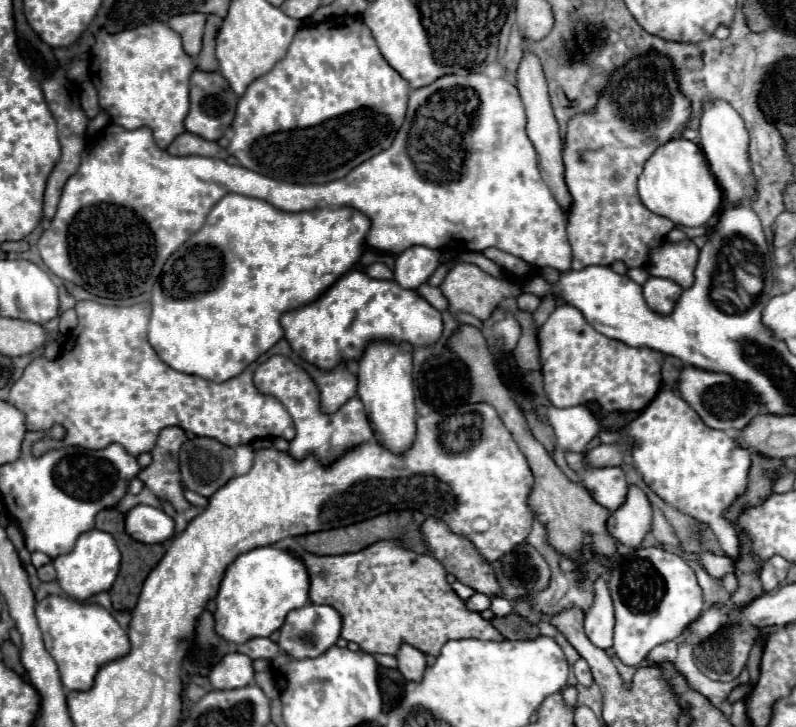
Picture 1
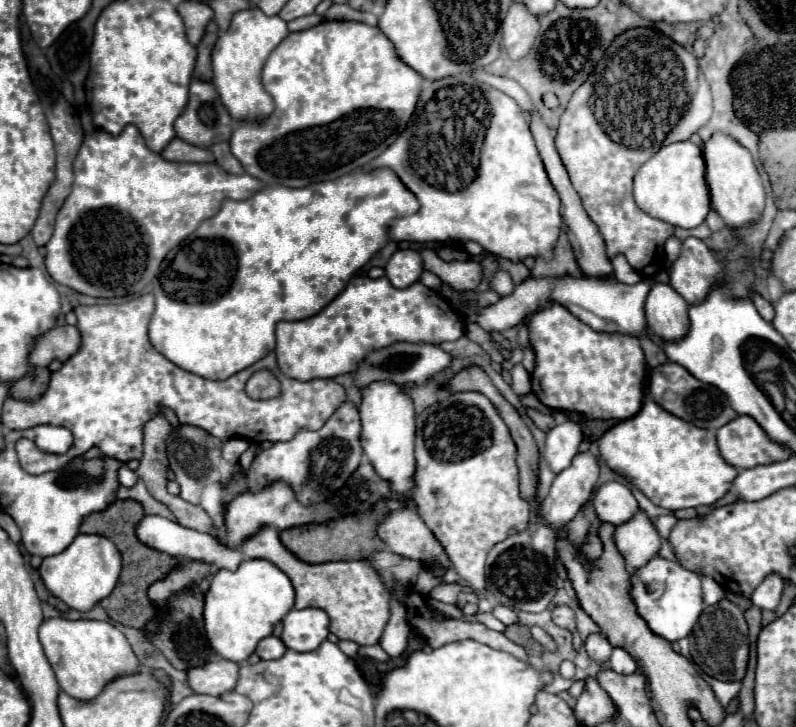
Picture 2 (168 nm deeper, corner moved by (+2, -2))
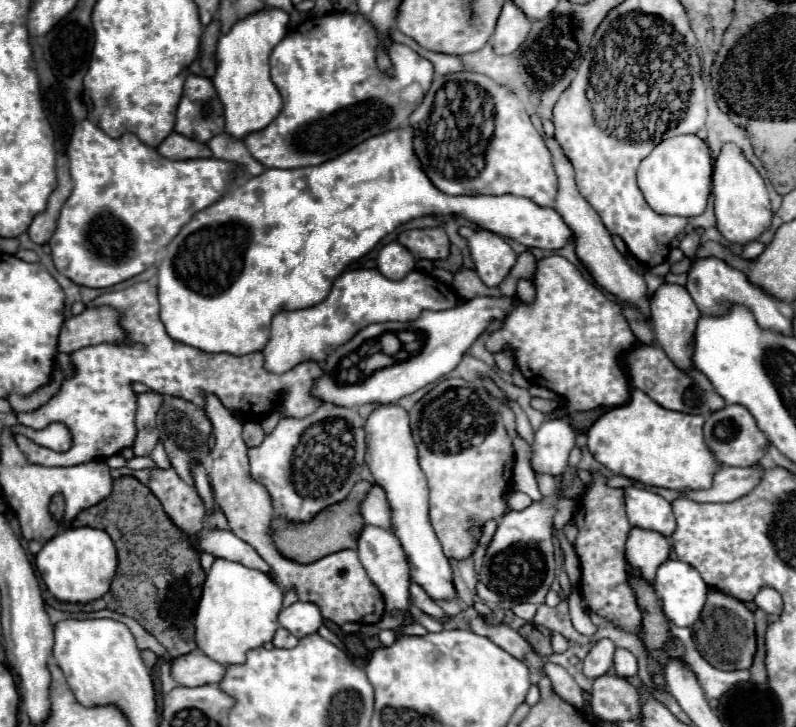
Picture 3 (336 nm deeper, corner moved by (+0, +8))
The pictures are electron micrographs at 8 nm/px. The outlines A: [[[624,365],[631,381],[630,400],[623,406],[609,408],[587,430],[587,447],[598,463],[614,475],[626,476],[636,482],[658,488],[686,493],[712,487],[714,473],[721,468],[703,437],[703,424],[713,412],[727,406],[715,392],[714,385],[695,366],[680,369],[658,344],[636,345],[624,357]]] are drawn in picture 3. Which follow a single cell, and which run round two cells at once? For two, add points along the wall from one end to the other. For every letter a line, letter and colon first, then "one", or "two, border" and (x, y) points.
A: two, border (632, 388), (641, 389), (651, 399), (668, 409), (700, 414), (706, 417)

